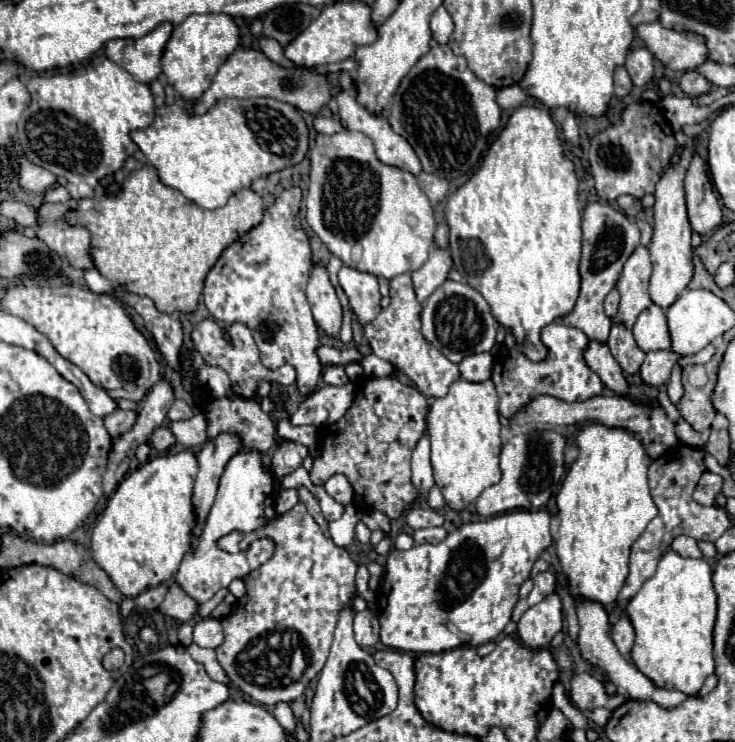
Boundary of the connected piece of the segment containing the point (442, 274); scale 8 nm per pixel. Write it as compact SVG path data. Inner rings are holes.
M433 248L429 252L427 262L413 272L413 284L419 302L425 302L447 280L451 266L453 260L449 248Z

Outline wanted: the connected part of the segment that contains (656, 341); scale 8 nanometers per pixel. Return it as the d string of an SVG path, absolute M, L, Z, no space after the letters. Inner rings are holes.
M651 304L647 310L639 314L633 326L633 336L643 352L671 350L671 336L667 330L665 312L655 304Z

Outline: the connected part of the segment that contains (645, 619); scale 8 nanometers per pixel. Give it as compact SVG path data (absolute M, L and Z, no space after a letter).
M669 550L661 556L657 572L627 604L627 616L635 628L631 658L635 666L657 686L677 688L695 696L705 678L713 674L713 626L717 594L711 586L711 568L703 558L683 558Z

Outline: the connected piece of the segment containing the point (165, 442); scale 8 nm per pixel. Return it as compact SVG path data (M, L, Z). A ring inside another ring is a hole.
M161 426L153 432L149 444L152 448L159 450L159 452L166 452L169 446L175 444L175 438L173 438L173 434L165 426Z

